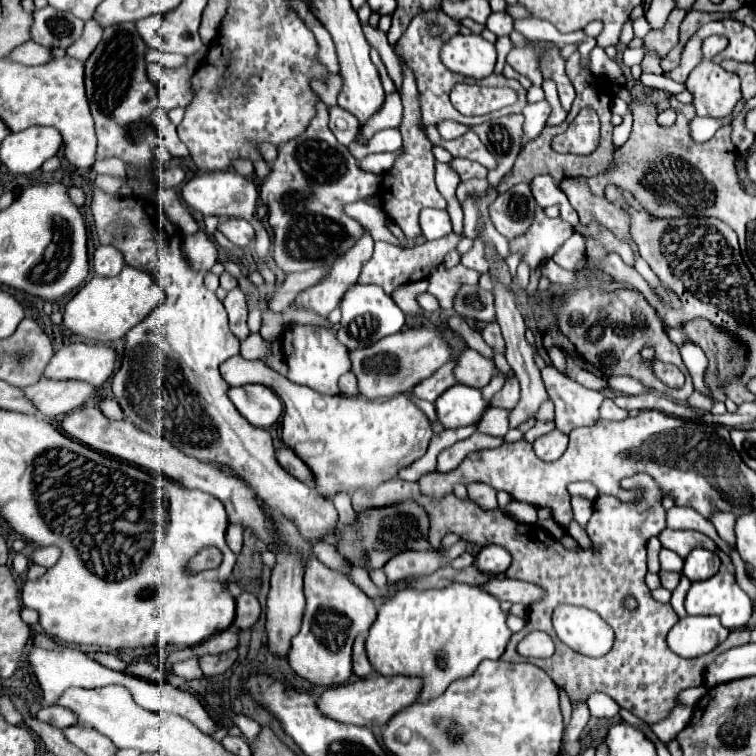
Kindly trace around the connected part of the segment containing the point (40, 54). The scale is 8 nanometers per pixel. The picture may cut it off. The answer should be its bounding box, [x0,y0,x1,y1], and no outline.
[11,42,53,66]

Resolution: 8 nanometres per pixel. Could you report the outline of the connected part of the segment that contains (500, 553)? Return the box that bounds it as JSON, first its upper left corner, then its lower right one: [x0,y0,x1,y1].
[475,546,511,576]

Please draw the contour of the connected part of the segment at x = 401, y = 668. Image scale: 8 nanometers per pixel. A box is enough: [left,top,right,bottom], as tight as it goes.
[365,584,511,702]

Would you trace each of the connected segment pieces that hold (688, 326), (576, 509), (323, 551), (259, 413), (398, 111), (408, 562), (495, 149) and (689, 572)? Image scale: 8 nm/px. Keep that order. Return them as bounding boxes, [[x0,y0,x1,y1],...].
[[683,318,749,400],[571,496,593,529],[311,542,351,570],[229,384,283,428],[363,94,403,142],[385,540,465,582],[471,114,521,184],[683,550,721,582]]

